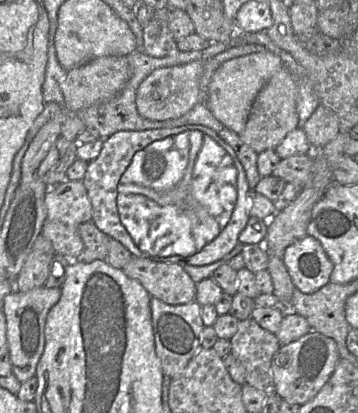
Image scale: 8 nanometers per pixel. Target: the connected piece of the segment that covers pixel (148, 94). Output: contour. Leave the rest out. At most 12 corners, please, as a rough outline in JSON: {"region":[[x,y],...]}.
{"region":[[205,61],[145,78],[136,107],[151,121],[176,119],[199,100]]}

